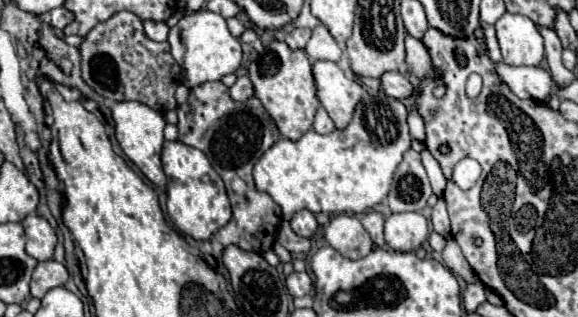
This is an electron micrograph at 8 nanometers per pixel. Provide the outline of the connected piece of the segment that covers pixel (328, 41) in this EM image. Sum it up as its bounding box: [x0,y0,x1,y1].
[304,24,342,62]

